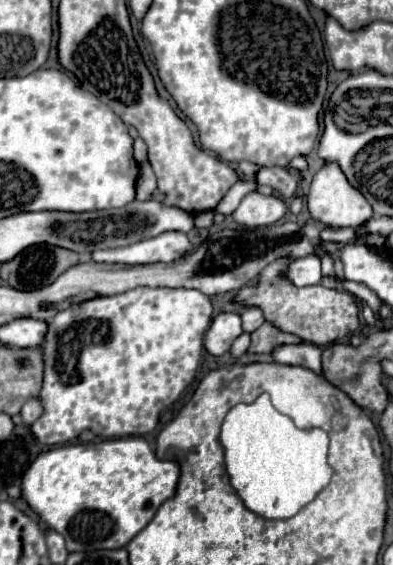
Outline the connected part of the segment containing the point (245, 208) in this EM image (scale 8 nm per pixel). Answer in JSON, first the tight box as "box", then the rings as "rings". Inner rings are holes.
{"box":[233,191,287,227],"rings":[[[253,191],[233,211],[233,219],[241,227],[265,227],[279,221],[285,215],[285,211],[287,211],[287,203],[281,197]]]}

